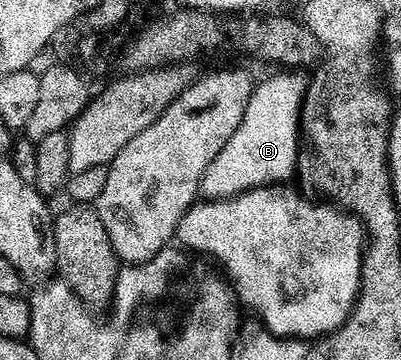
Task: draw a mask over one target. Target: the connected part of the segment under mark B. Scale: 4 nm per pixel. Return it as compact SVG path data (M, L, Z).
M279 72L253 89L244 122L215 158L202 180L200 193L210 201L236 198L259 187L280 185L296 175L299 166L301 110L305 102L306 79L296 73Z

